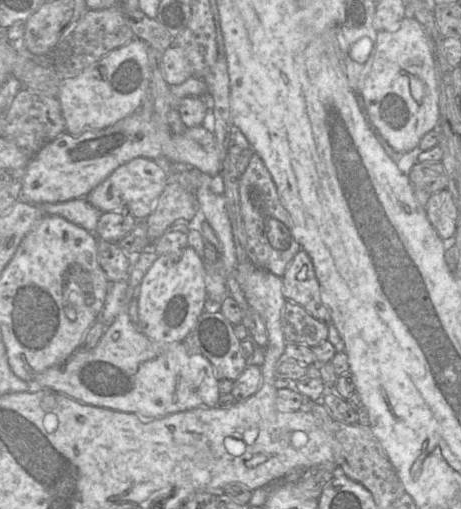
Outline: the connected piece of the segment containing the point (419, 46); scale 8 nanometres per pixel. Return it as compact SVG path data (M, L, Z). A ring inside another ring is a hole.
M405 16L397 30L378 31L374 44L374 61L368 76L363 82L362 97L365 101L368 116L378 132L388 144L398 153L406 153L418 147L421 138L433 129L439 129L440 124L440 87L437 81L434 55L431 51L431 40L422 25L413 16ZM406 71L409 75L420 78L425 84L425 94L421 101L416 101L410 91L410 79L402 75Z

